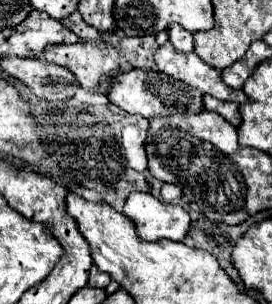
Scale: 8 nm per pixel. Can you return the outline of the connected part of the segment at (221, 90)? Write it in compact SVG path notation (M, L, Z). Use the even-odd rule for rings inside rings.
M166 42L164 46L160 46L154 52L154 60L156 60L156 66L164 74L168 74L188 86L198 88L202 94L210 94L218 100L230 100L230 102L238 102L238 104L244 104L250 100L244 94L244 90L234 90L234 88L226 86L220 72L216 68L212 68L210 64L202 62L194 52L190 52L190 54L176 52L174 46L170 42Z

